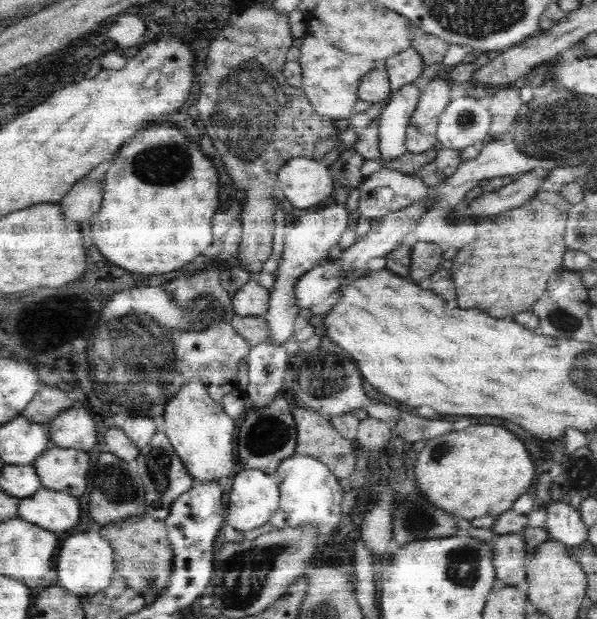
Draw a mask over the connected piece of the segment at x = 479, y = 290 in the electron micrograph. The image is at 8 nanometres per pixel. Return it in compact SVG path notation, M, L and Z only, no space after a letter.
M539 191L523 205L503 213L497 213L489 221L477 225L477 241L467 243L458 250L452 259L451 277L457 289L456 299L461 309L479 307L485 309L491 317L514 317L521 311L527 311L547 289L547 279L562 265L563 253L568 250L564 242L565 228L571 205L561 196L560 191Z

